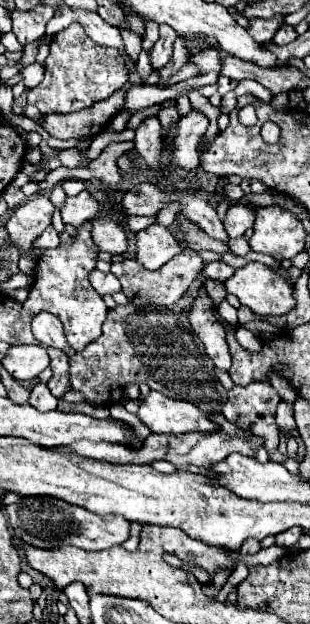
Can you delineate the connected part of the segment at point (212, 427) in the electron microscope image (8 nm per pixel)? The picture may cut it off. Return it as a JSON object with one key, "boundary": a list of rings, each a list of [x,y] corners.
{"boundary":[[[151,391],[147,397],[139,397],[141,407],[137,417],[153,433],[187,433],[187,431],[217,431],[219,425],[213,423],[201,409],[189,401],[177,401]]]}

